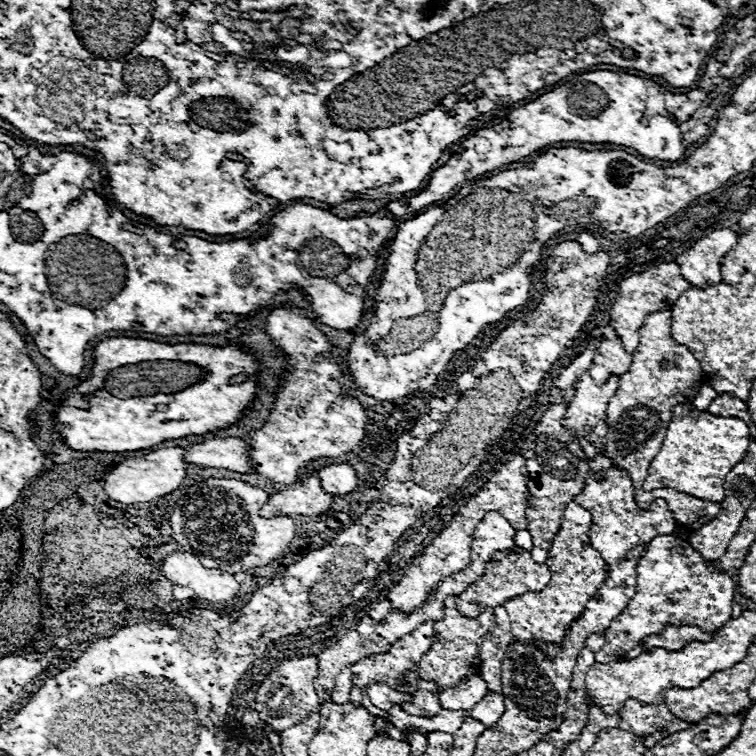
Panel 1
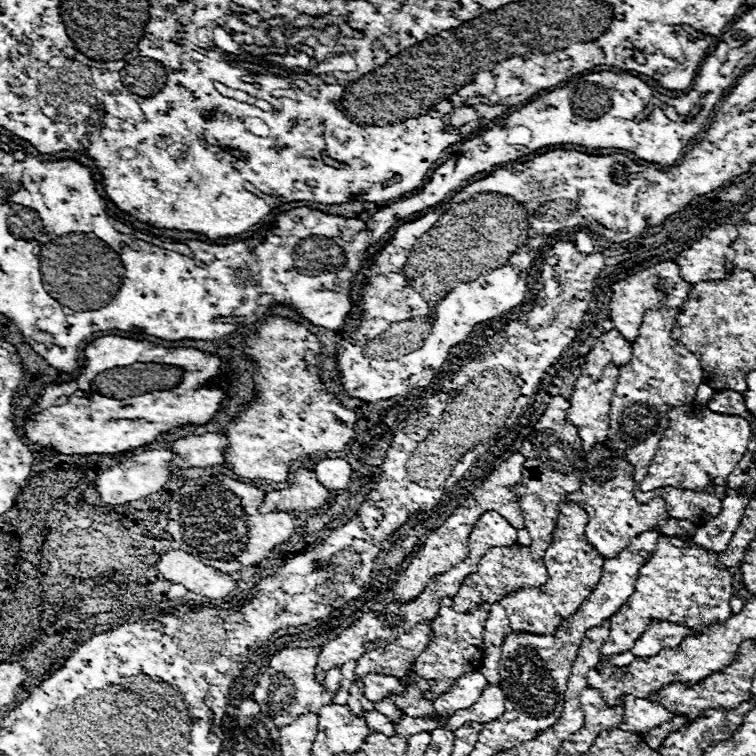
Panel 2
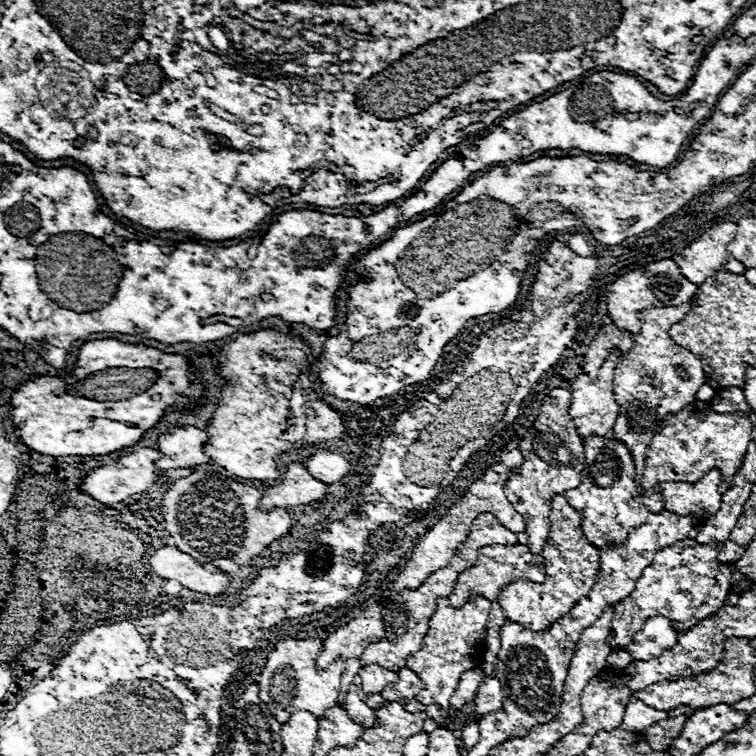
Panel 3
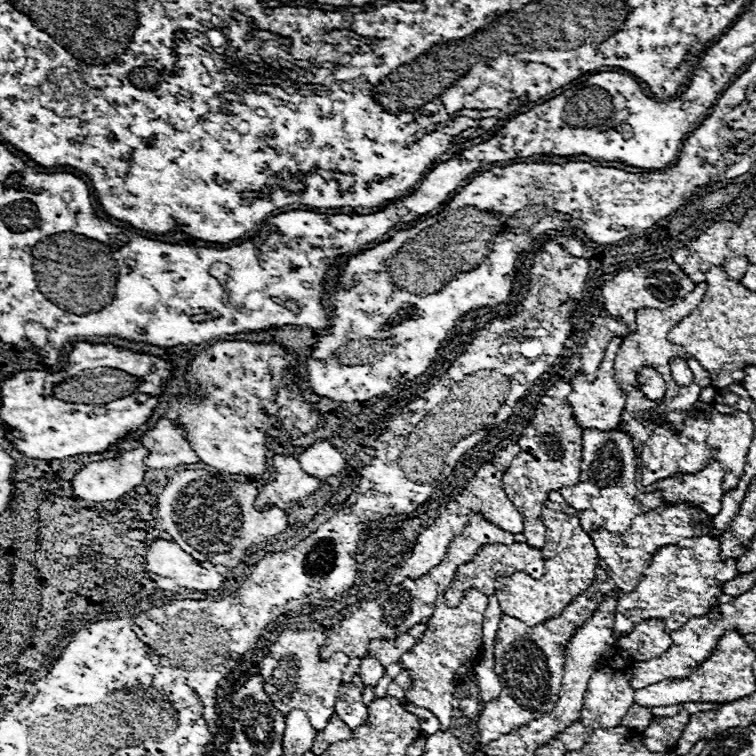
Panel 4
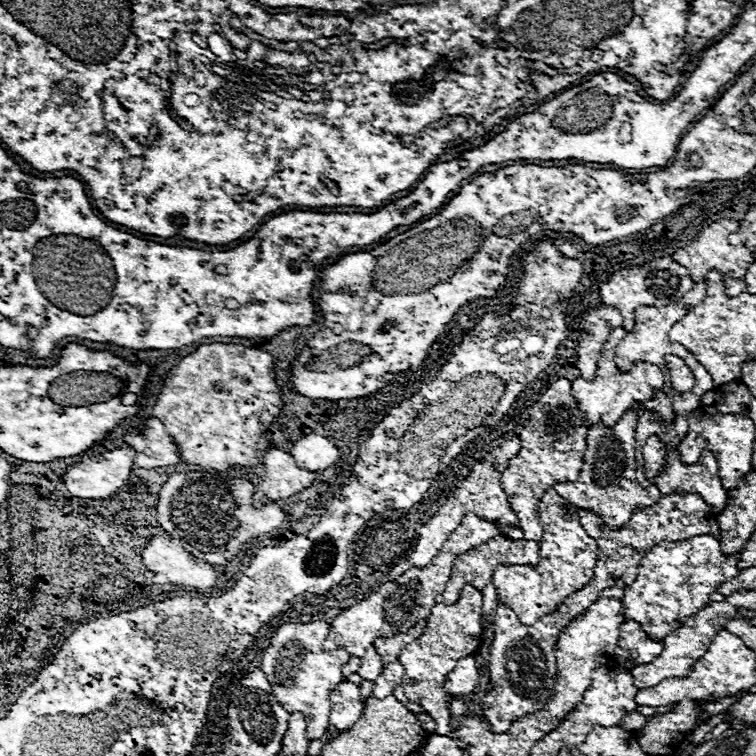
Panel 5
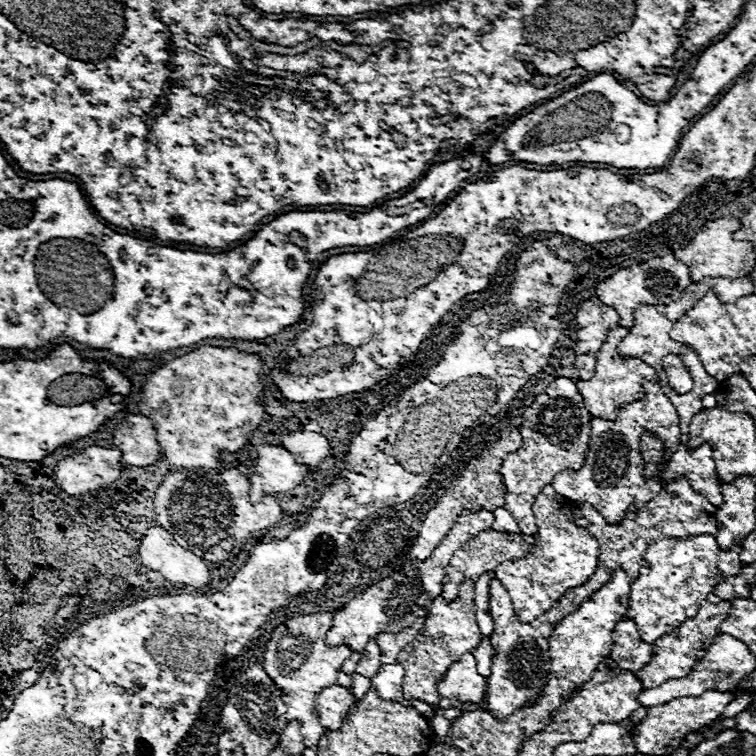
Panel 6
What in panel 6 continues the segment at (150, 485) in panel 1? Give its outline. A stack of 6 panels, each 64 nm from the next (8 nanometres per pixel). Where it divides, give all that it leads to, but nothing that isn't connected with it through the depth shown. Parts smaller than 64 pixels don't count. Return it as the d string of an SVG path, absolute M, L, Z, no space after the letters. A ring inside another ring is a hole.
M86 446L72 456L60 458L54 466L52 480L70 496L92 494L120 478L124 468L120 456L120 450Z

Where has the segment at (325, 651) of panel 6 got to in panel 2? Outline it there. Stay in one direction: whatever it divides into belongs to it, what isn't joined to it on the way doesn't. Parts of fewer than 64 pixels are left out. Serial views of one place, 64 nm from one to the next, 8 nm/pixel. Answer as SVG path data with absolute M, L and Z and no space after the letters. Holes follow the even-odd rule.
M298 646L282 648L278 654L270 658L270 664L264 676L258 680L254 688L254 700L260 704L264 714L268 714L274 720L278 728L292 724L300 714L306 714L306 712L318 714L322 706L332 704L332 698L338 692L338 684L342 676L340 668L328 670L326 680L316 682L316 676L314 676L316 658L318 658L318 650L312 646L310 648L298 648Z

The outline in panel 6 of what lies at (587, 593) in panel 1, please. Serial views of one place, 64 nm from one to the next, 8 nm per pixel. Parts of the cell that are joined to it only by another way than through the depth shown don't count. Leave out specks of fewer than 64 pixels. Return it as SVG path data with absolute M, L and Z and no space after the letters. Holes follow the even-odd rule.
M550 484L540 490L532 504L532 512L536 518L538 534L534 536L534 544L530 554L512 562L504 562L494 570L494 576L504 584L512 598L512 606L520 622L532 622L540 614L548 612L558 598L576 586L588 582L598 564L598 542L592 534L576 526L570 516L568 499L556 500L560 496Z

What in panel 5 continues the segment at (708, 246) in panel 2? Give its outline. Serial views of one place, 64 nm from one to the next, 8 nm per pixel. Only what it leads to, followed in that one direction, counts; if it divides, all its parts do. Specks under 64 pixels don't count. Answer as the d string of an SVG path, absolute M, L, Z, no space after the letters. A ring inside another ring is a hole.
M722 218L722 220L718 220L718 222L710 224L710 226L706 226L704 230L700 230L700 234L698 234L688 246L678 248L678 250L676 250L674 254L670 254L670 256L672 256L672 260L676 260L676 262L680 262L682 266L688 268L688 274L690 274L690 278L692 278L694 282L704 280L706 274L708 274L712 268L716 268L718 272L722 272L722 274L728 276L728 278L744 278L748 266L754 262L754 256L752 256L752 252L750 252L746 246L740 246L740 244L738 244L738 246L732 246L732 244L728 242L728 236L730 236L732 232L736 232L738 226L740 226L740 224L738 224L736 220Z

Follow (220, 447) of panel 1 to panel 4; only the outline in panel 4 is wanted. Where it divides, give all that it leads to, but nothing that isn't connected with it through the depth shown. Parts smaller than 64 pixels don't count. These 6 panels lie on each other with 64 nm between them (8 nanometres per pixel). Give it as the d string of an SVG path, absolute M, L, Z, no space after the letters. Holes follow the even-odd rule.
M160 418L152 430L140 436L140 444L148 450L144 464L148 468L176 468L180 464L196 464L198 458L190 450L188 442L172 426L170 420Z

